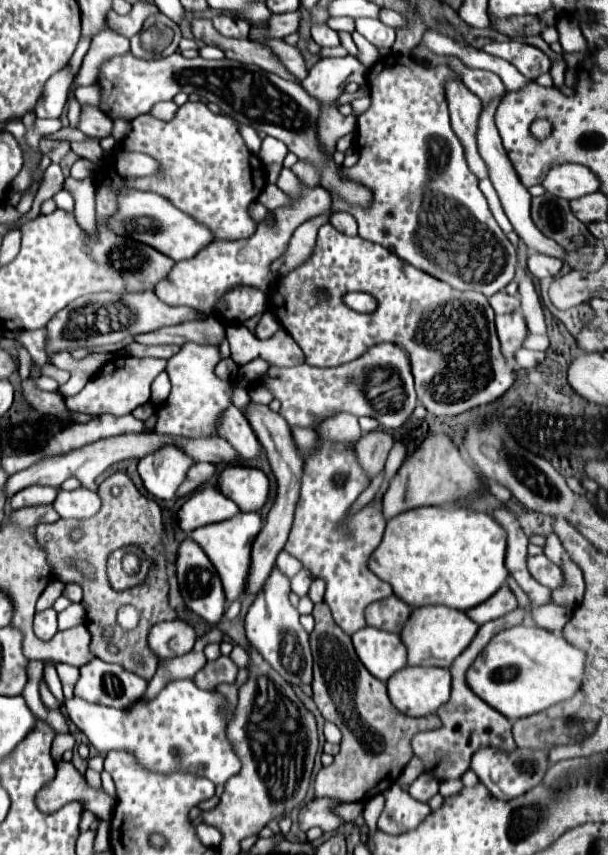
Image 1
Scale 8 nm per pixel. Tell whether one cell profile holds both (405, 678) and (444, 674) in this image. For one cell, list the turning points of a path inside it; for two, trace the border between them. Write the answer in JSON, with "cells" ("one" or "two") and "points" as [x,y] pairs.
{"cells":"one","points":[[424,676]]}

